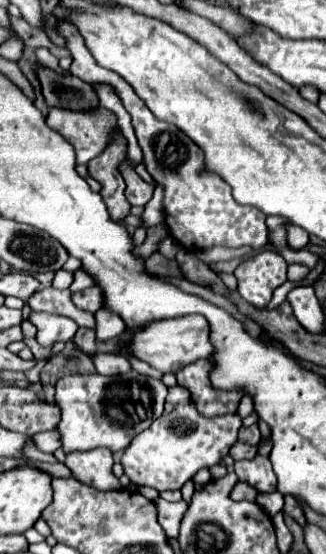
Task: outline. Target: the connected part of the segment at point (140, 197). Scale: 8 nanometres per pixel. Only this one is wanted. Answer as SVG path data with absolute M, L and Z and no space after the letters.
M130 159L120 163L120 173L126 181L126 197L130 201L130 205L146 205L152 199L154 187L150 183L146 183L136 171Z

